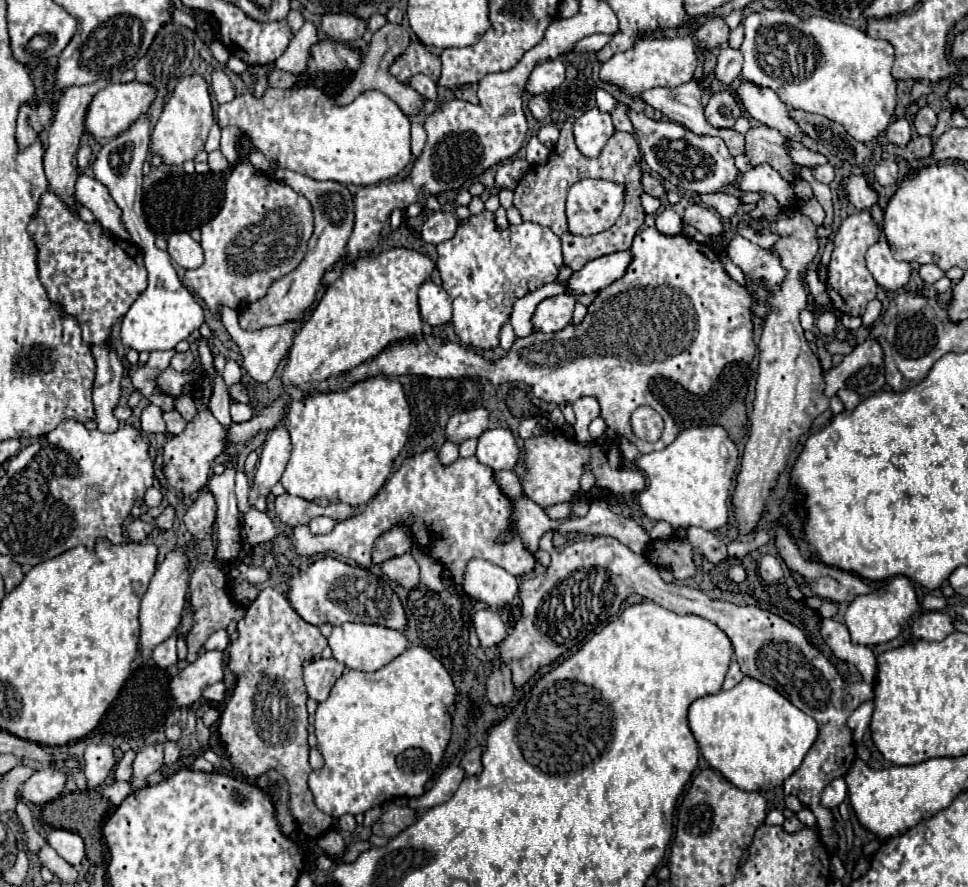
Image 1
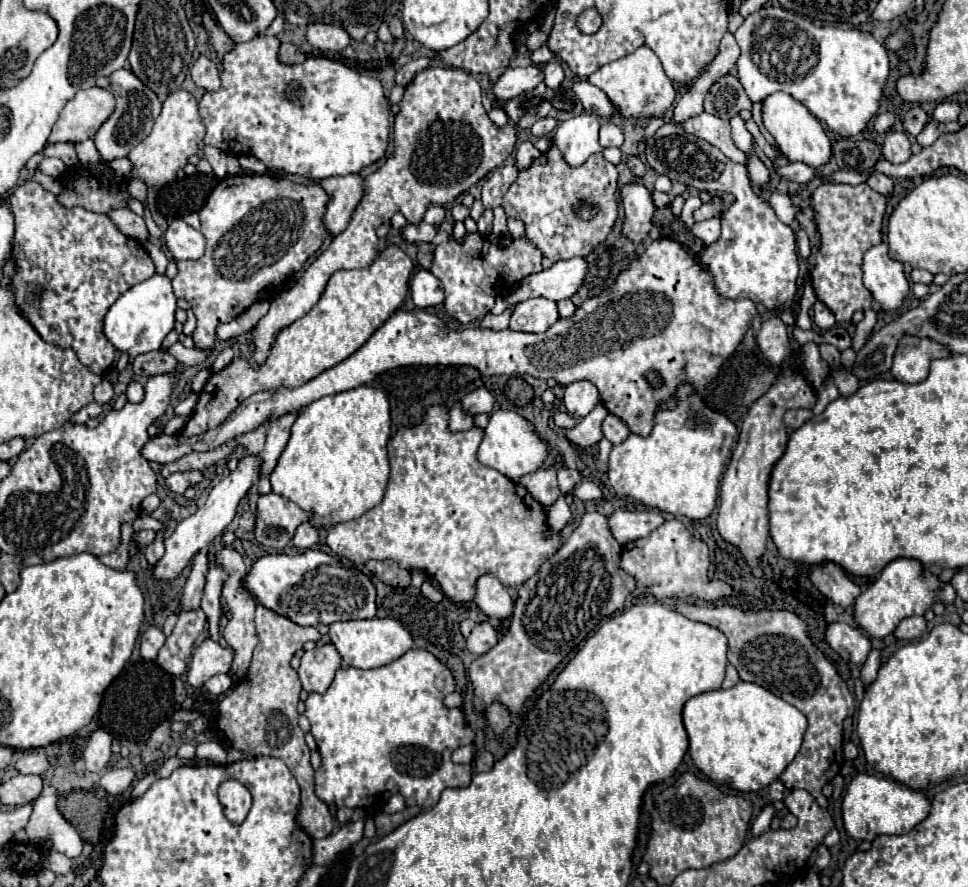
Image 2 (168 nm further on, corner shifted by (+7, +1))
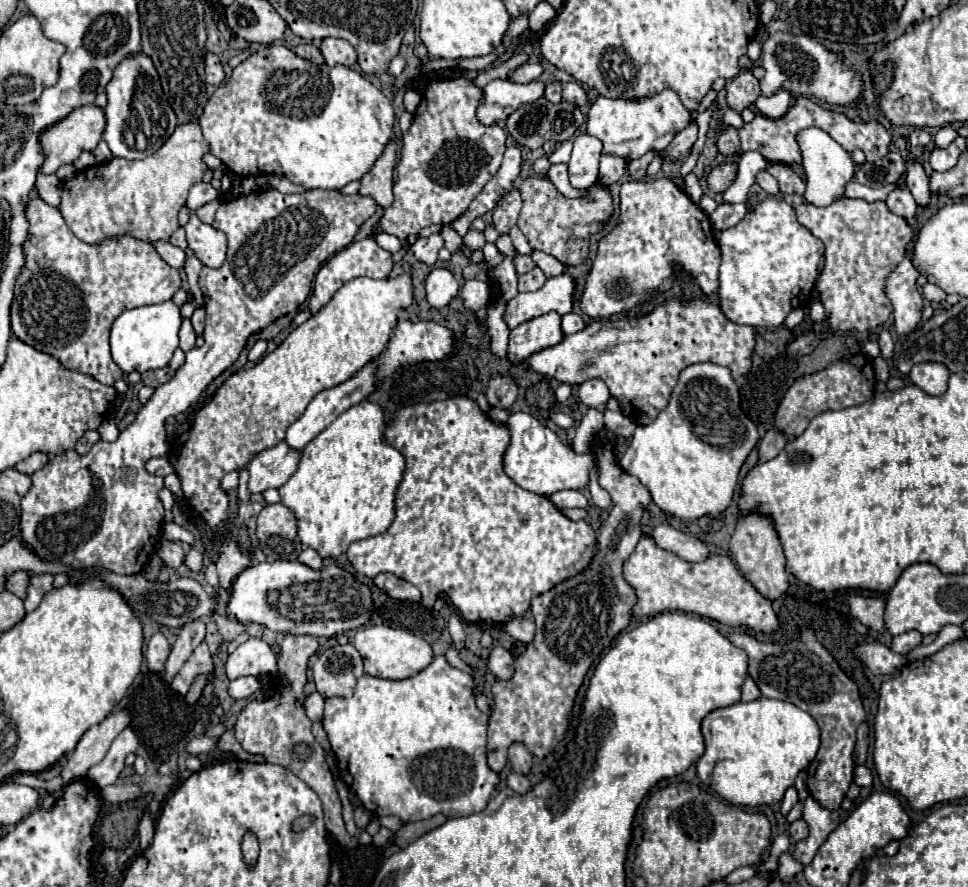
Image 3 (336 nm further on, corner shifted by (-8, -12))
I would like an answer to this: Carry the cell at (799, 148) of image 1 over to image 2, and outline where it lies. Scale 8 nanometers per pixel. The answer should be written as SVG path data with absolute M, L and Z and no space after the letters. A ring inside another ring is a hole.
M727 73L721 81L715 81L705 97L705 111L721 119L735 117L741 109L752 109L752 102L745 97L745 91L735 75Z

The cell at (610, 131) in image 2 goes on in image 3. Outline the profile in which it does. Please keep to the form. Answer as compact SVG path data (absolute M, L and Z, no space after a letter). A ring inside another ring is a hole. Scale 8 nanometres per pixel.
M602 154L600 158L600 178L598 182L610 186L614 182L620 180L620 176L624 174L626 168L626 160L620 156L612 156L612 154Z

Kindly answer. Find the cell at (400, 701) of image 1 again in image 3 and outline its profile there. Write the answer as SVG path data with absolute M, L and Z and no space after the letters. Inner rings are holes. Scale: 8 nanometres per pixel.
M436 656L428 668L406 680L362 676L350 698L328 698L322 726L338 760L340 776L362 806L374 816L394 814L402 822L426 820L434 814L468 816L482 812L500 782L486 764L488 716L474 704L474 680Z

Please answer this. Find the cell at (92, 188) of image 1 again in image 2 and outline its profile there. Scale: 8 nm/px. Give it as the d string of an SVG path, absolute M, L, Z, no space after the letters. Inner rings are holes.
M113 209L111 213L107 213L113 221L115 221L115 225L117 225L117 229L121 231L121 233L125 233L127 237L133 237L133 239L137 239L137 241L141 241L141 243L145 243L147 239L149 239L149 231L147 231L147 227L145 227L145 221L143 221L143 217L139 217L137 213L133 213L131 209Z

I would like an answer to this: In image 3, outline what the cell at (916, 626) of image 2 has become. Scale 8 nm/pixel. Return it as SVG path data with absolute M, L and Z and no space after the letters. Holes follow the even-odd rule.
M910 630L910 632L904 632L900 636L894 636L892 650L898 654L908 654L912 648L916 648L920 644L922 644L922 634L918 630Z

